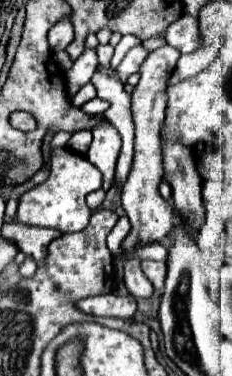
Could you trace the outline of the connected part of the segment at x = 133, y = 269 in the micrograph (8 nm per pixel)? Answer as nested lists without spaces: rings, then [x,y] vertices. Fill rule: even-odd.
[[[161,47],[155,49],[141,65],[139,69],[139,83],[131,93],[131,113],[135,123],[135,157],[129,171],[127,181],[123,183],[123,209],[131,221],[131,233],[123,243],[125,253],[125,287],[133,297],[151,299],[153,285],[143,275],[139,263],[141,259],[133,257],[133,251],[147,241],[165,241],[171,225],[173,225],[173,213],[169,211],[167,201],[159,195],[159,183],[163,181],[163,167],[161,167],[161,129],[165,121],[165,109],[167,109],[167,85],[171,79],[171,73],[179,61],[181,53],[175,47]]]

